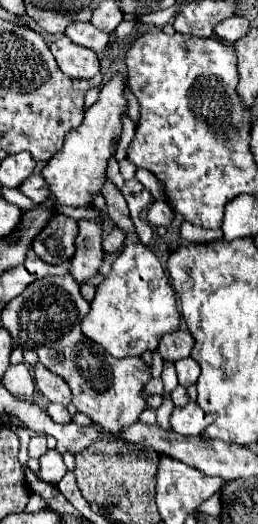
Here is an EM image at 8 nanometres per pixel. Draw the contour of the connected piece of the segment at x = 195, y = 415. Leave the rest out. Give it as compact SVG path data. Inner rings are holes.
M190 400L186 406L182 408L174 408L174 414L170 418L172 428L178 434L184 436L196 436L200 434L206 426L210 426L214 422L214 414L206 414L194 400Z

